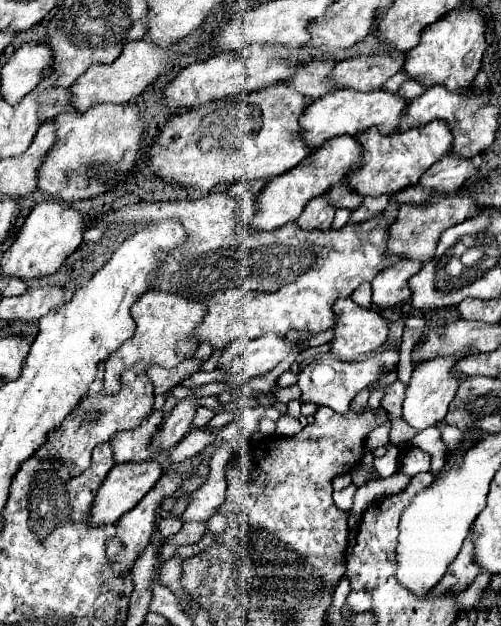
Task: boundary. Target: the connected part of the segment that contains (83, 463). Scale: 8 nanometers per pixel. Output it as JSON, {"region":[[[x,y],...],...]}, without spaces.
{"region":[[[105,362],[98,366],[95,381],[90,385],[85,397],[75,405],[75,409],[65,417],[65,421],[47,435],[45,445],[37,451],[37,457],[59,457],[69,459],[75,463],[75,473],[85,471],[91,465],[91,451],[95,445],[107,443],[111,435],[117,431],[132,430],[139,427],[153,411],[153,385],[145,373],[125,371],[121,375],[121,389],[115,395],[103,395],[100,391],[103,387],[103,374]]]}

